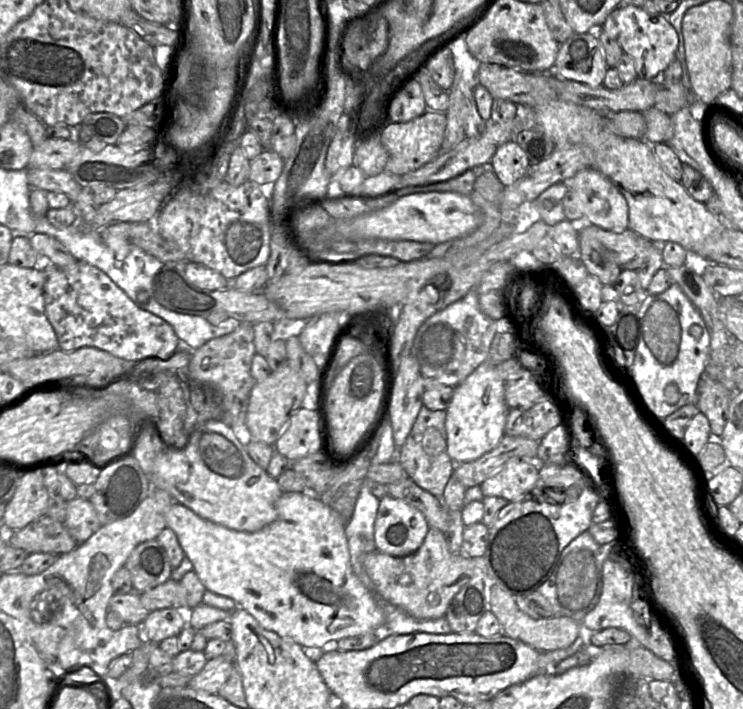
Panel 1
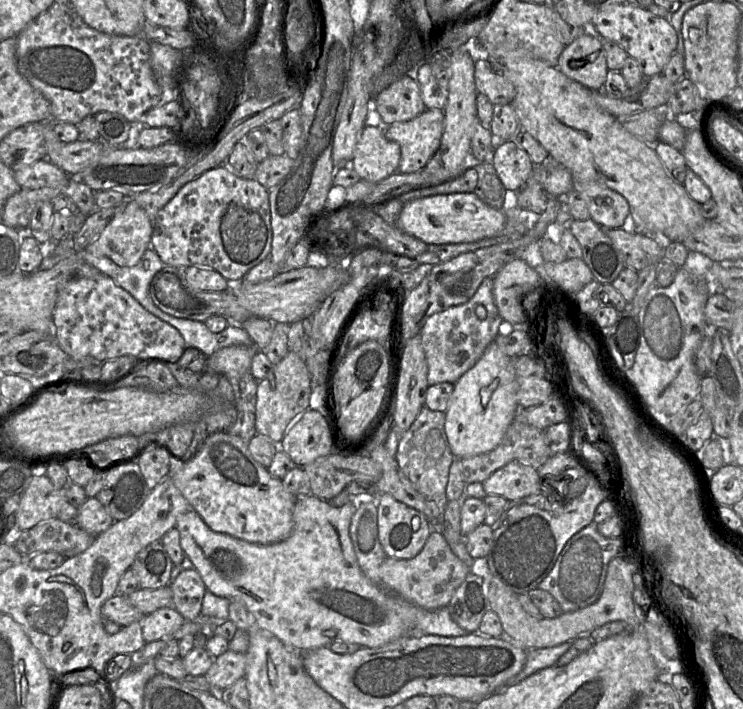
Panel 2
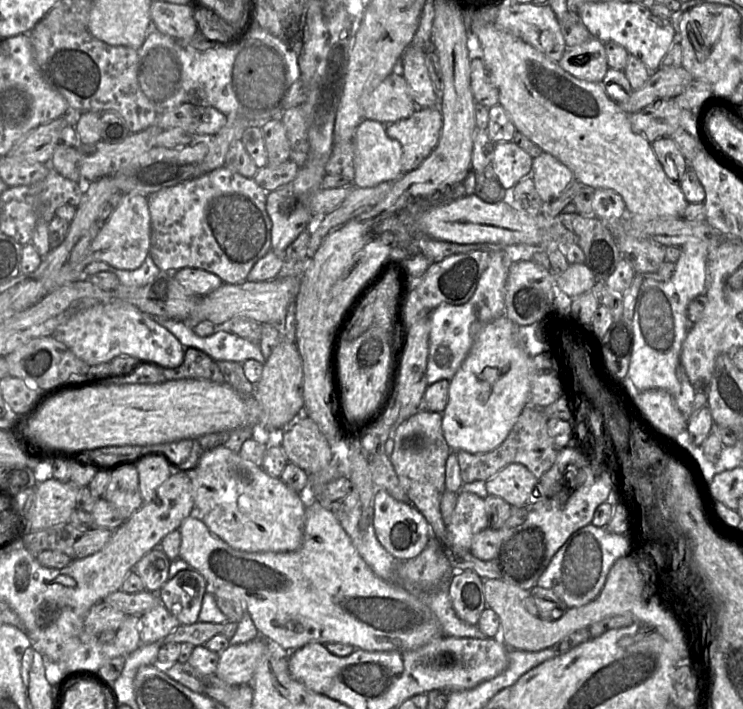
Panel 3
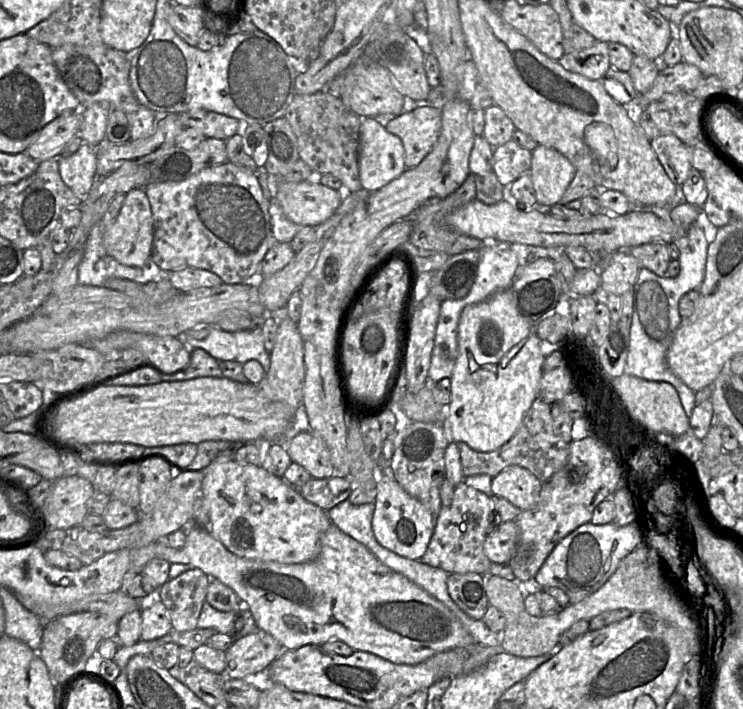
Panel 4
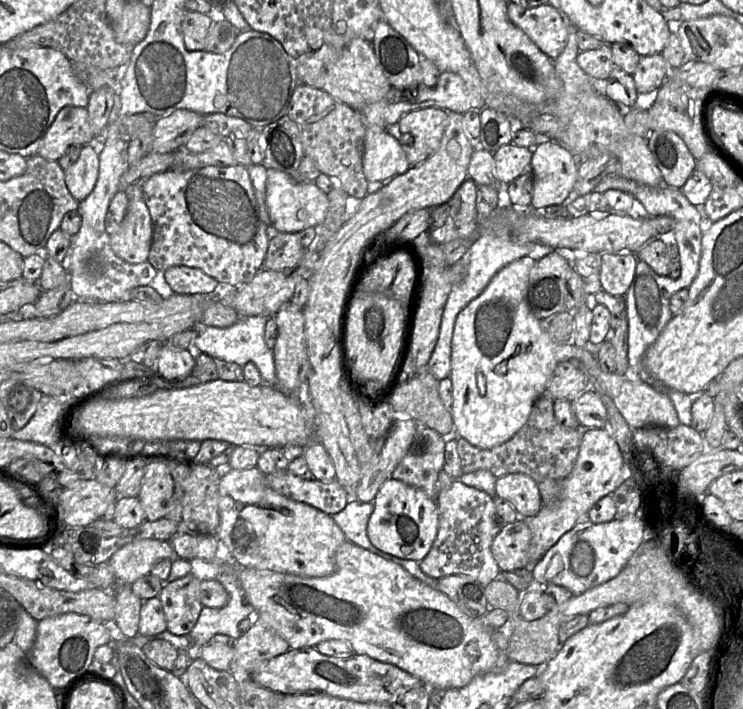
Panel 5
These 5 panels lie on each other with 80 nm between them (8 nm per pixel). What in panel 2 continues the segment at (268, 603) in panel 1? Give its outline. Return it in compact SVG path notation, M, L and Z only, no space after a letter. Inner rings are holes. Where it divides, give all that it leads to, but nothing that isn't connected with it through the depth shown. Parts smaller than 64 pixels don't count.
M313 494L296 496L293 512L293 529L290 535L282 541L269 545L249 543L227 534L214 532L193 509L189 509L177 517L175 528L179 531L180 546L184 555L192 562L194 569L201 576L206 589L219 597L225 597L229 600L238 600L243 603L262 629L277 637L289 648L303 653L321 647L329 648L332 643L337 641L359 644L363 648L377 648L404 636L412 636L413 626L407 612L409 602L399 598L393 593L384 592L379 586L371 582L361 570L349 535L349 525L355 511L355 504L352 502L340 507L335 507L329 501L320 499Z

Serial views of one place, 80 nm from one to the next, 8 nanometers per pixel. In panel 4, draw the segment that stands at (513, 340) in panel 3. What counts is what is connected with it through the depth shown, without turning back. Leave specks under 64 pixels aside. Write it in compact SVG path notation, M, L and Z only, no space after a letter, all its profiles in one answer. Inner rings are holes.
M511 288L503 291L498 291L485 301L466 306L464 308L458 323L458 355L452 375L450 377L451 401L450 404L446 407L445 423L442 424L444 426L444 429L448 428L448 435L452 441L465 442L473 450L478 452L492 452L506 444L517 432L527 411L532 406L534 400L538 397L540 379L542 376L542 365L545 359L540 350L541 340L534 332L534 323L535 322L529 322L518 312L515 304L515 297L512 293Z

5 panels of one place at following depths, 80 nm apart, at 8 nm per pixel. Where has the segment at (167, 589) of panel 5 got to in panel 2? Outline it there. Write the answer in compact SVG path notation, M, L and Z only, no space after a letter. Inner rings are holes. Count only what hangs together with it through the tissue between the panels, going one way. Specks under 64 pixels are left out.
M193 568L183 570L169 583L172 590L172 607L185 621L195 620L201 611L204 593L207 590L199 573Z

